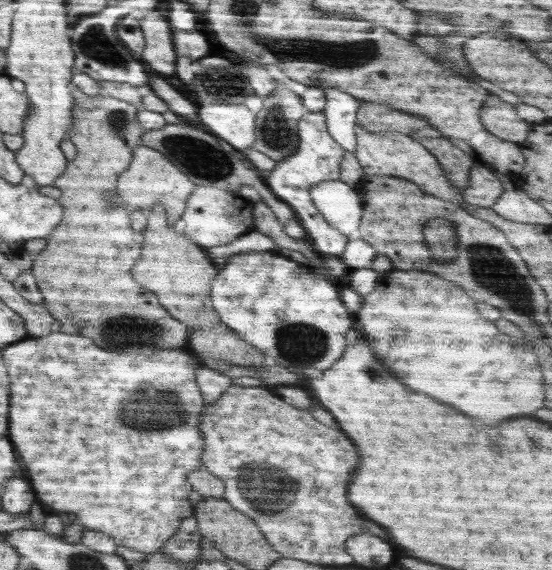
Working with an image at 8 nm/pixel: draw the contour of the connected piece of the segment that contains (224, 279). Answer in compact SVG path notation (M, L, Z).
M266 250L231 256L213 282L211 288L213 308L223 324L233 328L239 334L239 338L257 346L257 349L271 362L277 362L289 372L303 374L310 379L319 378L319 374L322 375L324 370L331 368L331 364L347 348L345 334L351 326L355 326L353 324L355 320L351 320L351 314L345 310L337 288L331 284L332 281L328 281L323 276L319 278L319 274L315 274L317 270L311 270L311 266L305 266L291 259L287 260L285 256L277 256L277 254L280 253Z

